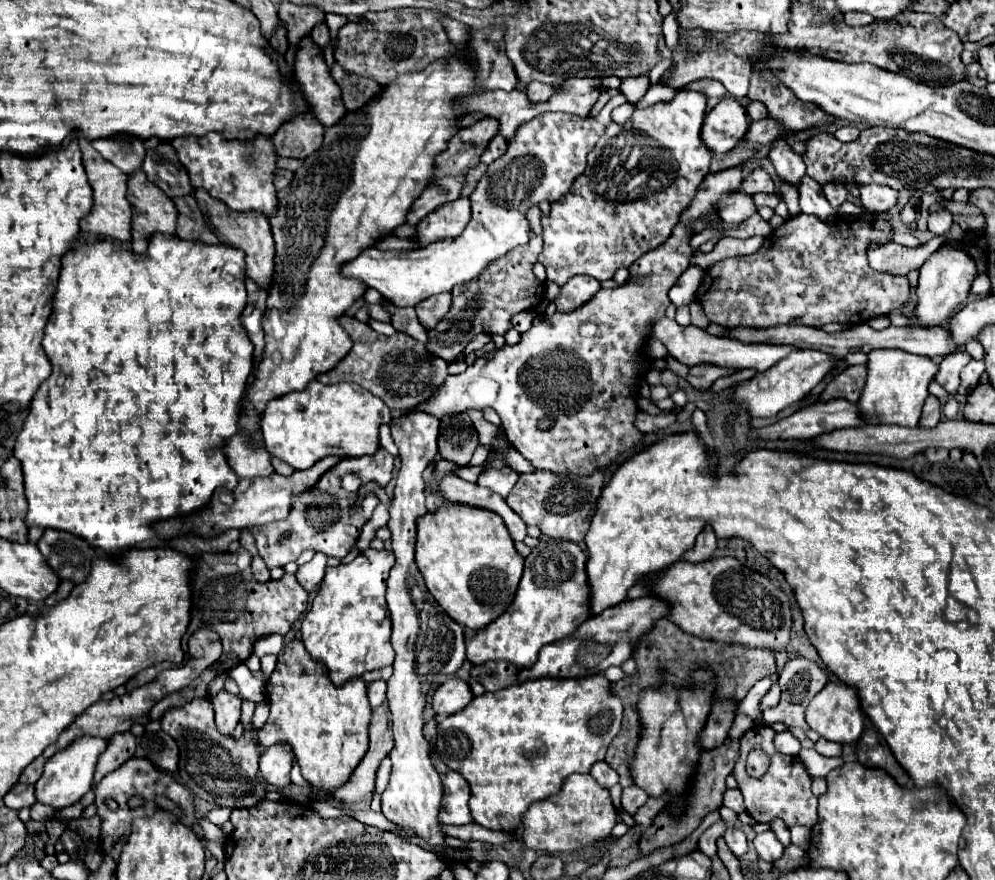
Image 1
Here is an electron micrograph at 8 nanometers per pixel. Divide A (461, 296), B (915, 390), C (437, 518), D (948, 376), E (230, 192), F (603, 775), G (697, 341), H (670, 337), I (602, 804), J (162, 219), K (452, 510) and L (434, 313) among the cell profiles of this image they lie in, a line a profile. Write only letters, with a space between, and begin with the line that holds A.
A
B
C K
D
E
F
G H
I
J
L

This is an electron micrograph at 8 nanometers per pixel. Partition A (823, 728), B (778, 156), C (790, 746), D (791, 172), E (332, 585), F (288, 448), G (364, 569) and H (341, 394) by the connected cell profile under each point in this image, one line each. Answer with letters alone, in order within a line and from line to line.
A
B D
C
E G
F H

